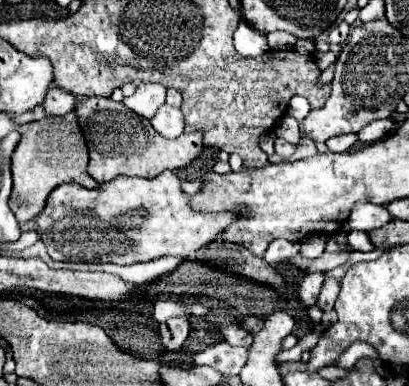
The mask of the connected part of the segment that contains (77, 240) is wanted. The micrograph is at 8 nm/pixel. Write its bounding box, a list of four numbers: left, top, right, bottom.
[36,170,234,264]

